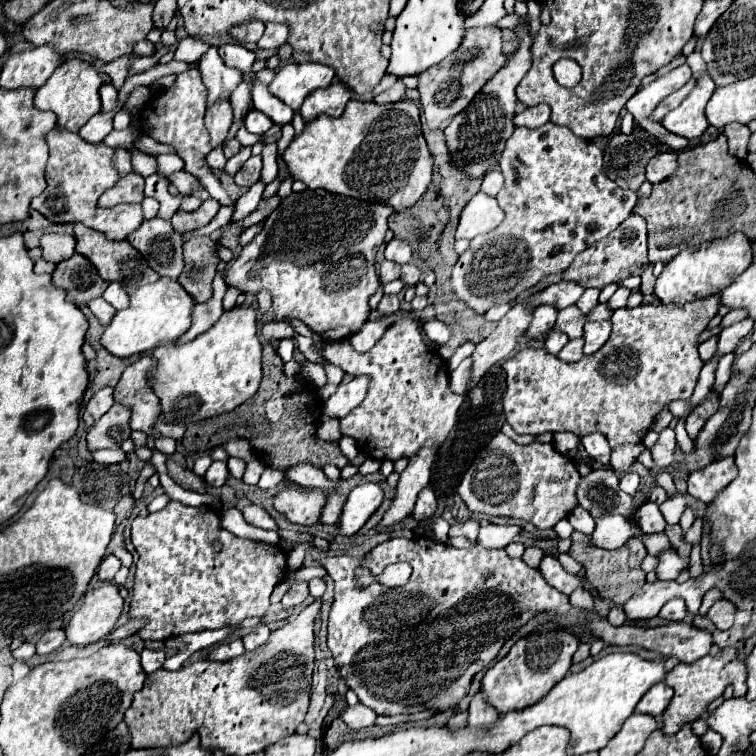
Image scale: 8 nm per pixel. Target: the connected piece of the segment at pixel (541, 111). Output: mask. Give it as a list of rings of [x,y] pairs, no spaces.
[[[537,104],[537,106],[525,108],[525,112],[517,114],[513,124],[515,126],[525,126],[525,128],[539,128],[545,122],[549,122],[549,114],[551,114],[551,108],[547,104]]]

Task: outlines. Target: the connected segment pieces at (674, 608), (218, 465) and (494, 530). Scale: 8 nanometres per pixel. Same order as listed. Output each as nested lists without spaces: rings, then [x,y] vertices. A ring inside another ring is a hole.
[[[681,598],[669,600],[659,612],[659,618],[671,620],[671,622],[681,622],[685,616],[687,616],[687,610],[685,610],[685,602]]]
[[[213,462],[211,468],[205,472],[205,482],[211,486],[223,486],[225,480],[229,478],[229,470],[227,470],[227,462]]]
[[[483,524],[479,532],[479,542],[487,548],[505,548],[509,542],[519,534],[519,526],[497,526],[497,524]]]

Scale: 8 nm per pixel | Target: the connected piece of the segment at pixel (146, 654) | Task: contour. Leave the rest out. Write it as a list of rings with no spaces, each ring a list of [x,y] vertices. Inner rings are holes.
[[[145,648],[141,652],[141,664],[143,664],[143,670],[147,674],[159,670],[163,666],[163,662],[165,662],[165,652],[163,650],[149,650],[149,648]]]

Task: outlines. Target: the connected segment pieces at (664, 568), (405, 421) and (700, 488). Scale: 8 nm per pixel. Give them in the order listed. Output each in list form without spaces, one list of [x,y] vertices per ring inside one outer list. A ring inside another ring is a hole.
[[[673,546],[659,552],[657,560],[659,560],[659,566],[655,572],[659,580],[675,580],[683,570],[689,570],[689,560],[679,556]]]
[[[399,318],[389,332],[385,332],[385,336],[364,354],[355,352],[349,340],[337,340],[323,343],[322,356],[331,364],[343,368],[343,372],[353,376],[367,374],[371,378],[367,398],[357,406],[357,410],[347,414],[347,420],[341,418],[341,434],[355,438],[357,448],[363,454],[393,462],[399,458],[409,458],[415,456],[419,446],[429,438],[441,444],[455,426],[463,396],[449,390],[449,370],[445,368],[447,362],[441,360],[437,352],[427,348],[415,320]],[[355,360],[359,360],[359,364],[355,364]],[[377,388],[381,388],[381,400],[375,400]]]
[[[723,458],[723,460],[713,460],[709,466],[691,472],[687,478],[689,484],[689,494],[703,504],[711,504],[721,488],[727,488],[737,476],[737,466],[733,458]]]

